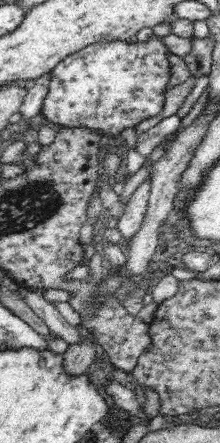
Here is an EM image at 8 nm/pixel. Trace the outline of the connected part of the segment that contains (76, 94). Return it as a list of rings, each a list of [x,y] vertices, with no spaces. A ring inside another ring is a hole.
[[[153,34],[145,43],[140,43],[135,38],[94,42],[67,56],[51,71],[49,92],[40,115],[53,128],[92,129],[100,138],[115,138],[124,129],[136,128],[140,122],[156,118],[164,108],[164,100],[168,94],[166,84],[170,76],[174,75],[174,68],[169,67],[166,59],[166,55],[170,53],[169,48],[165,48],[161,38]]]

